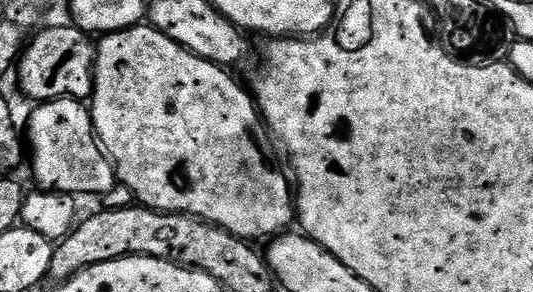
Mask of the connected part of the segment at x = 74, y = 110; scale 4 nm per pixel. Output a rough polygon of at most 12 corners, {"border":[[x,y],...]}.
{"border":[[39,103],[28,164],[44,192],[101,198],[116,183],[89,107]]}

